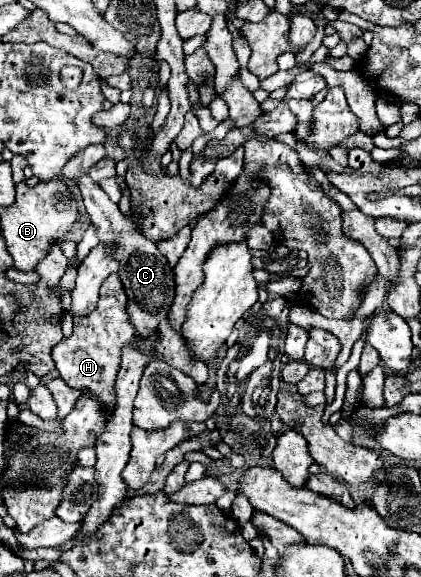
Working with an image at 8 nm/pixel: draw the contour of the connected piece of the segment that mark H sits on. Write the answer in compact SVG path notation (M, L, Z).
M109 274L101 284L101 298L97 310L93 310L89 318L75 318L73 336L59 342L57 350L53 350L53 360L61 378L69 386L77 390L89 390L91 394L97 394L97 398L105 400L105 414L109 418L113 408L113 380L117 378L121 348L133 340L133 326L129 326L125 314L125 290L119 276Z

